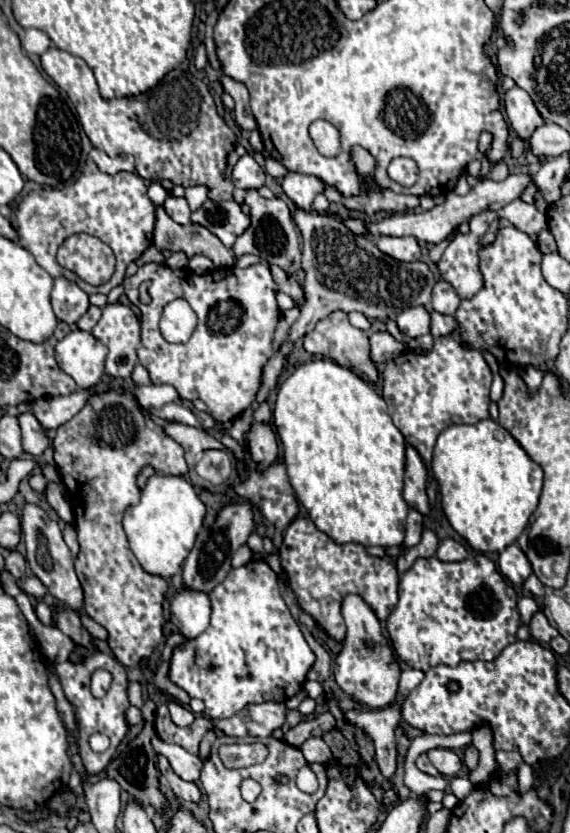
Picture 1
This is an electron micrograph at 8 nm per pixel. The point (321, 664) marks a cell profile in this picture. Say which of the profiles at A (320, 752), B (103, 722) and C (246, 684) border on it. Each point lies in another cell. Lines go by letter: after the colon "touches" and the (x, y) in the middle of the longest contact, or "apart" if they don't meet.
A: apart
B: apart
C: touches (308, 647)

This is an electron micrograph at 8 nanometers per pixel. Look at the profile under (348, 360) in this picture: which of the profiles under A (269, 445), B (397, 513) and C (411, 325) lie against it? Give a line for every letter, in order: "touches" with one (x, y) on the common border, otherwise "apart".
A: apart
B: touches (346, 367)
C: apart

